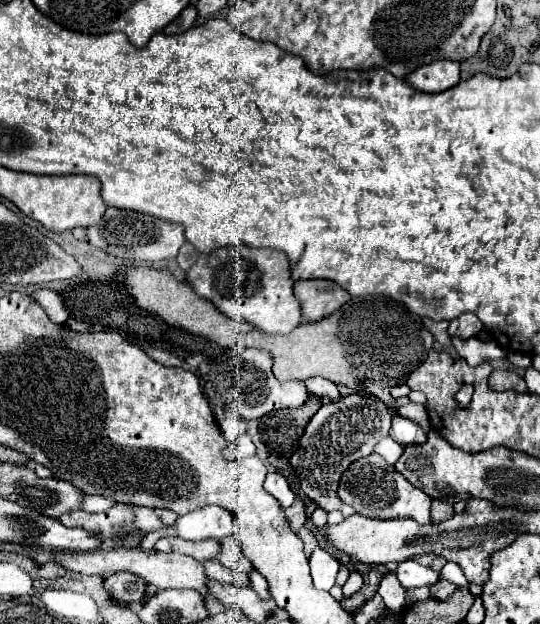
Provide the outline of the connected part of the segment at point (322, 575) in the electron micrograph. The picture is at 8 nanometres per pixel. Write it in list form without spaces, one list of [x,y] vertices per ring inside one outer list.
[[[315,547],[309,557],[309,563],[311,563],[311,575],[313,575],[315,589],[329,591],[335,585],[339,561],[331,553],[327,553],[323,547]]]

